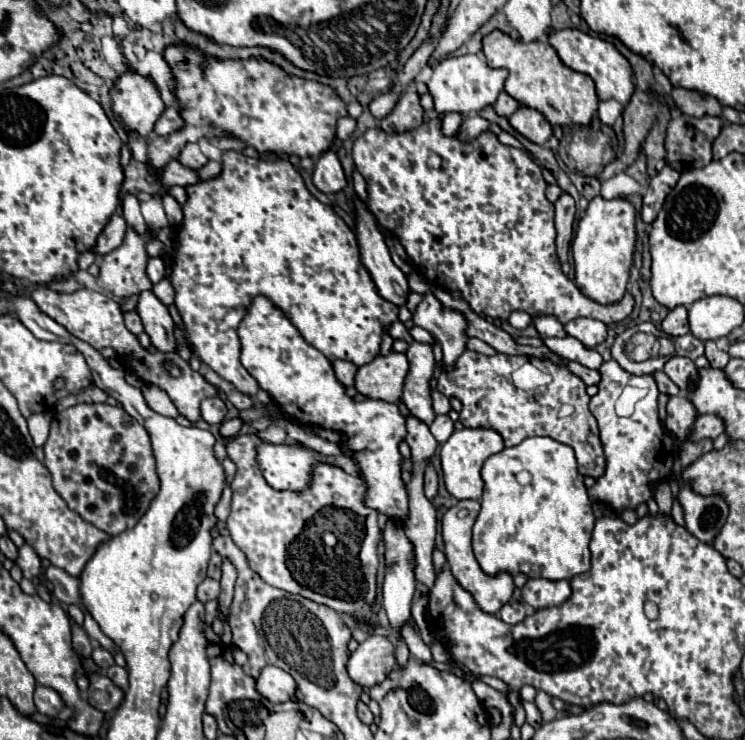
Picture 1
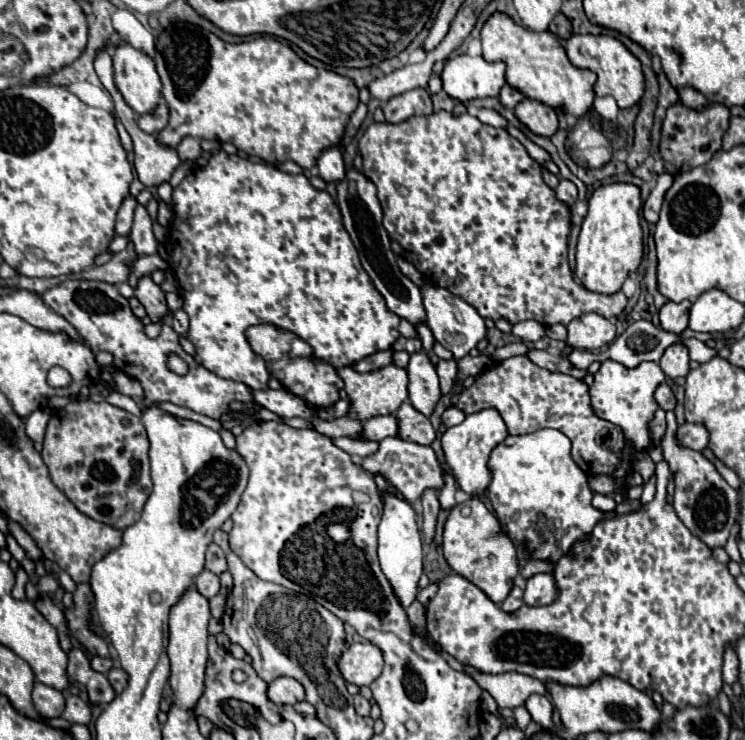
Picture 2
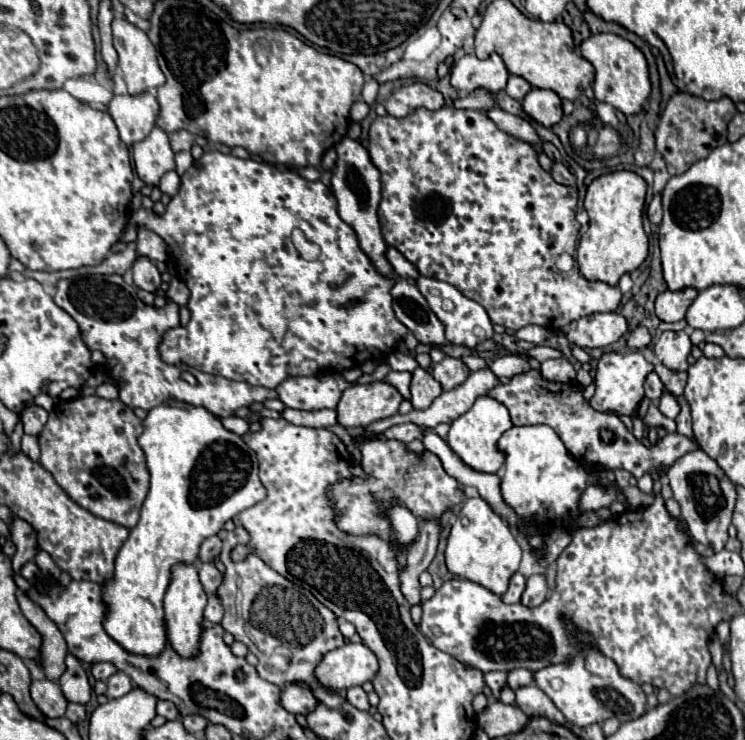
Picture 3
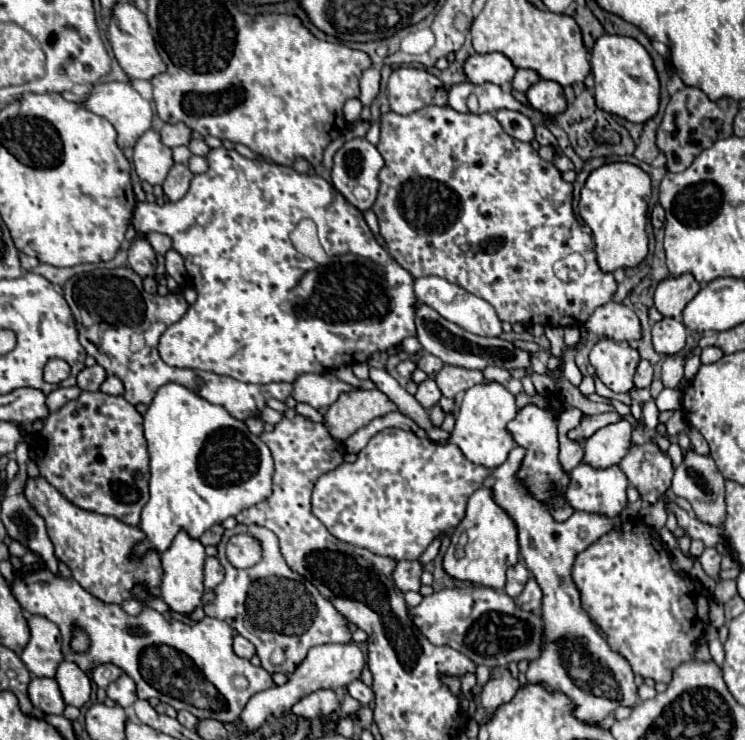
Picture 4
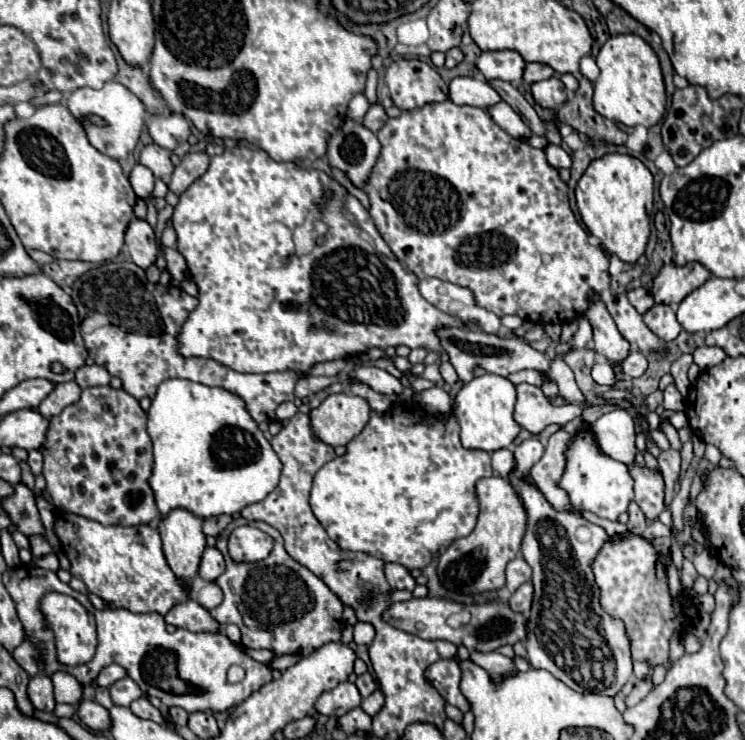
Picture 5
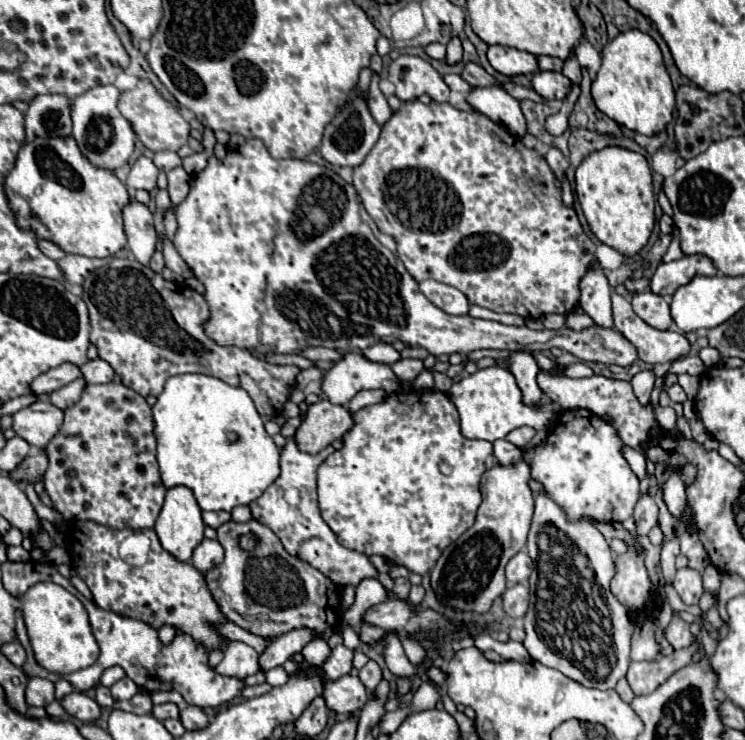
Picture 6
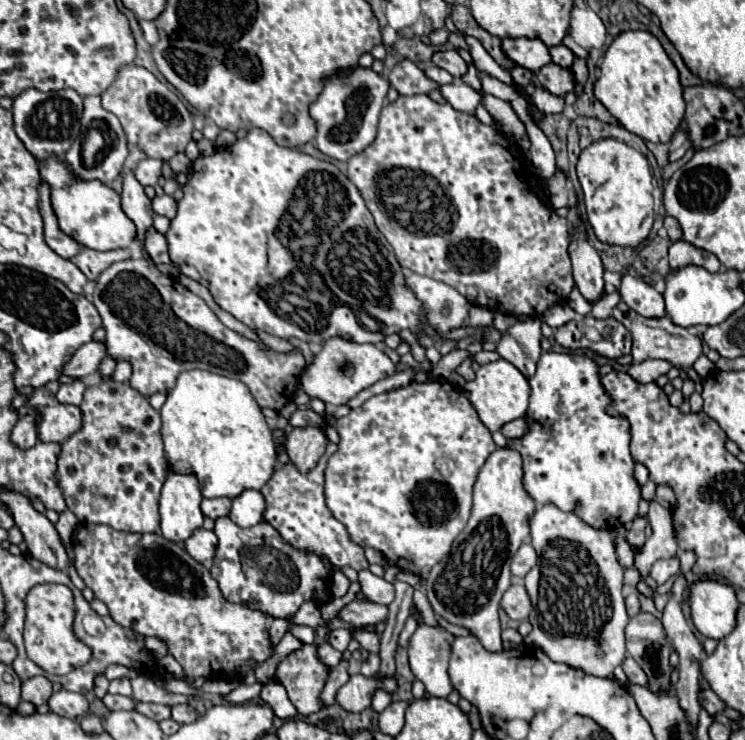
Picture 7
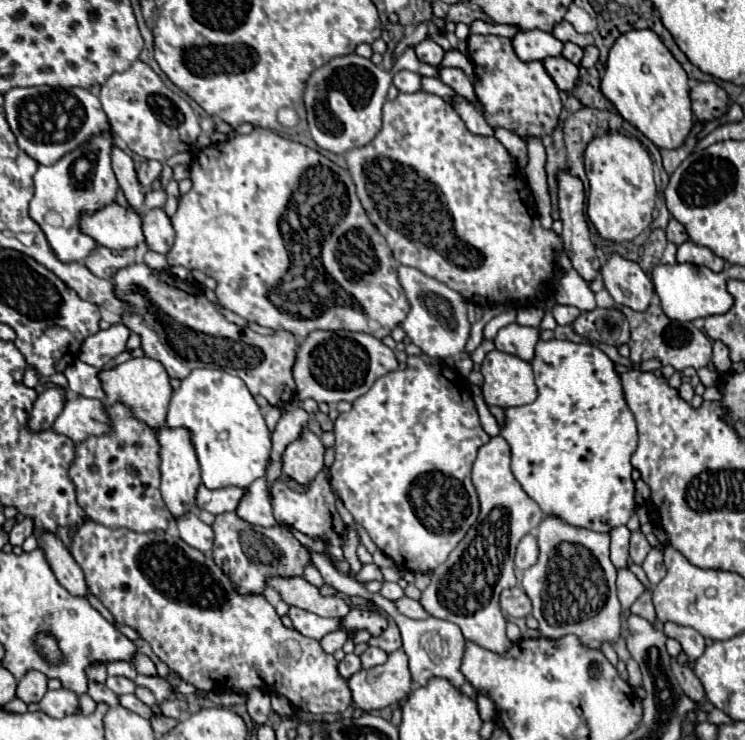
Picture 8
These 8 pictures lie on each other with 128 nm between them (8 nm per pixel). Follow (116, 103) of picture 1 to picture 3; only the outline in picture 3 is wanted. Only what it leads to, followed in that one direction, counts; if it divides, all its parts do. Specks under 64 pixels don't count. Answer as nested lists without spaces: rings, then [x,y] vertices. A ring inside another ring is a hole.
[[[126,18],[112,20],[114,48],[118,52],[118,66],[130,94],[154,90],[164,84],[164,74],[156,60],[156,50],[146,32]]]

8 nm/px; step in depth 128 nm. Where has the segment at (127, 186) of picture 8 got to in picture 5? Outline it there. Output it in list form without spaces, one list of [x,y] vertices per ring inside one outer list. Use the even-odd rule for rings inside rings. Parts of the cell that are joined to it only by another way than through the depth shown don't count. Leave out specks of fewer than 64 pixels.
[[[132,218],[128,228],[126,228],[124,238],[126,238],[126,246],[128,246],[130,256],[132,256],[136,266],[148,268],[150,264],[156,262],[158,244],[156,244],[154,228],[146,220]]]

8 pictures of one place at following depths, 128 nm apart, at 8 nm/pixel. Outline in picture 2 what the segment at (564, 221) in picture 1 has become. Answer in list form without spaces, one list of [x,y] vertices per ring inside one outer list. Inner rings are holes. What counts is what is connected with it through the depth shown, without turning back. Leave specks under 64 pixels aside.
[[[564,178],[560,180],[560,184],[558,184],[558,188],[556,188],[556,194],[558,194],[558,198],[564,200],[566,204],[574,204],[574,202],[576,202],[576,196],[578,196],[574,182],[564,180]]]

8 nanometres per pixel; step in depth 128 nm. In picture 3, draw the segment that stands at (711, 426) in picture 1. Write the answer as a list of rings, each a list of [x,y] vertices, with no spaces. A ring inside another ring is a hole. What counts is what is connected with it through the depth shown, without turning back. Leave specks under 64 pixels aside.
[[[532,370],[530,374],[518,374],[510,382],[496,386],[488,394],[500,400],[510,410],[510,418],[514,424],[548,424],[550,428],[554,428],[568,452],[582,466],[592,464],[592,460],[596,460],[596,464],[604,464],[604,468],[624,468],[634,478],[650,474],[652,480],[658,480],[680,456],[696,448],[696,442],[678,432],[666,434],[658,444],[646,446],[634,438],[634,434],[616,414],[596,412],[582,398],[582,392],[576,384],[548,382],[540,376],[538,370]]]

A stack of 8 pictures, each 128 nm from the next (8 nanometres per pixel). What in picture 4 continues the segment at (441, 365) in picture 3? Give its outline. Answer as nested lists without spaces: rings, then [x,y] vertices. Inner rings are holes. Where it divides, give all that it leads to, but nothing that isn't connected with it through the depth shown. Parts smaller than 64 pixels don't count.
[[[448,364],[436,374],[436,384],[446,398],[456,398],[458,394],[466,392],[468,388],[472,388],[474,384],[480,384],[480,382],[484,382],[482,372],[478,372],[478,370],[468,372],[466,368],[452,368]]]

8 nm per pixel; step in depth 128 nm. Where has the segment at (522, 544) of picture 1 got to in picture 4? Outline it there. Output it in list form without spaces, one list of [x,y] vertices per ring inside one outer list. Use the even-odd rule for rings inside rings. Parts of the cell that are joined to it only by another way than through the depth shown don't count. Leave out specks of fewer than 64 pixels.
[[[528,404],[518,410],[516,418],[508,424],[510,434],[514,436],[516,444],[526,448],[526,458],[524,458],[524,468],[520,470],[520,478],[532,488],[532,494],[538,500],[550,500],[554,494],[564,492],[568,488],[568,474],[562,470],[558,462],[558,430],[556,430],[558,418],[552,410],[540,408],[536,404]],[[552,484],[558,486],[558,490],[552,490]]]

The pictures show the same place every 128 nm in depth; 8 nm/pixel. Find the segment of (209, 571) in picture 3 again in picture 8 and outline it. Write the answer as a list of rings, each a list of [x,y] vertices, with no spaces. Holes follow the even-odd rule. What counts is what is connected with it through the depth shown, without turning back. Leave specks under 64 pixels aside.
[[[186,512],[184,516],[178,518],[178,530],[180,530],[180,538],[192,548],[204,554],[212,550],[212,528],[204,524],[194,512]]]

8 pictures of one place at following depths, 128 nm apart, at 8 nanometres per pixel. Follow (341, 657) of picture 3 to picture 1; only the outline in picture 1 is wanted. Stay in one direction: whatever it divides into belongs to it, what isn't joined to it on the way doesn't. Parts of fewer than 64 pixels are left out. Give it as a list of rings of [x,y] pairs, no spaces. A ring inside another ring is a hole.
[[[374,636],[360,642],[348,658],[348,674],[362,688],[380,684],[380,680],[388,676],[392,666],[394,646],[384,636]]]

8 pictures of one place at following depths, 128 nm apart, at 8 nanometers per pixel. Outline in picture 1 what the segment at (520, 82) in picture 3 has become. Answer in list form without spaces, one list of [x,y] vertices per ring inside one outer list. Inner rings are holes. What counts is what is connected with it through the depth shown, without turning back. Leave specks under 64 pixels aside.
[[[500,92],[496,104],[494,104],[494,110],[498,116],[512,116],[512,112],[516,112],[520,104],[508,94],[508,92]]]

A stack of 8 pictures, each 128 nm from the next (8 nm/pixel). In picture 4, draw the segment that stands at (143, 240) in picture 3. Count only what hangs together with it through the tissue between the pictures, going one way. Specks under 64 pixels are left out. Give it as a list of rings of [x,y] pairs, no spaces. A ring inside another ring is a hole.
[[[150,232],[150,234],[148,234],[148,240],[150,240],[150,244],[154,246],[154,250],[156,250],[158,254],[166,254],[166,252],[172,248],[172,240],[170,240],[170,236],[166,236],[166,234]]]

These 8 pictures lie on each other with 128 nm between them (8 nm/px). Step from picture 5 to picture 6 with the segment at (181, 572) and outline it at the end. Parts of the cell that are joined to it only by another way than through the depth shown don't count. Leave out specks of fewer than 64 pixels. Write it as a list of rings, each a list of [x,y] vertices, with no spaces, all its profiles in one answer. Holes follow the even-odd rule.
[[[174,486],[166,490],[164,506],[154,526],[160,544],[178,560],[186,562],[192,548],[204,538],[202,510],[188,486]]]

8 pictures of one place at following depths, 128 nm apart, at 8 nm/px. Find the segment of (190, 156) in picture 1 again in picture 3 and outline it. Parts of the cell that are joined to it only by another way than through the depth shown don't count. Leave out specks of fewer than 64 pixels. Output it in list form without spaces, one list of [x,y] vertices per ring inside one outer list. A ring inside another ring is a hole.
[[[178,130],[178,132],[170,134],[170,146],[172,146],[174,152],[190,150],[192,144],[194,144],[194,136],[188,130]]]

